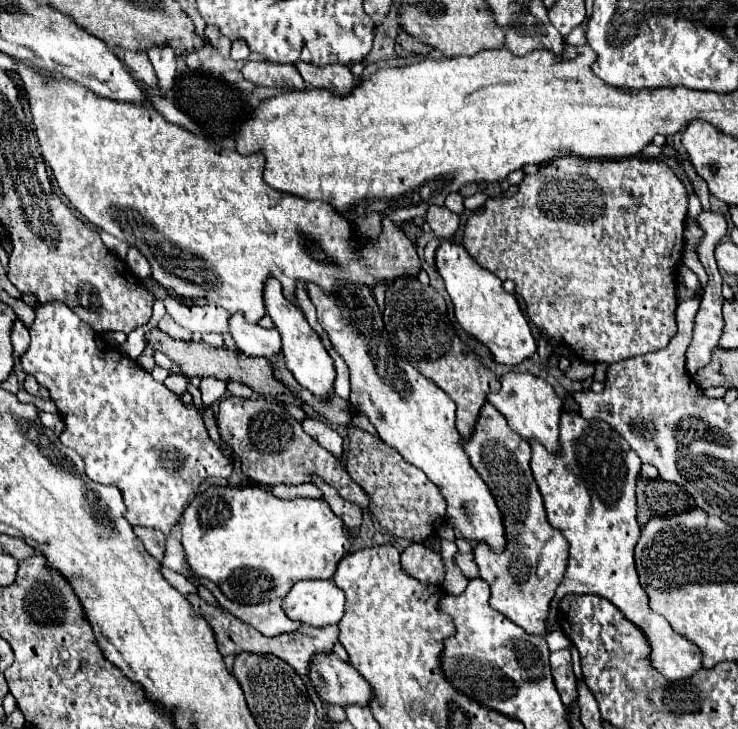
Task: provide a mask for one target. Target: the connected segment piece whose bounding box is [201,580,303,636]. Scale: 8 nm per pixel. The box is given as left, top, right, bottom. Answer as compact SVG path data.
M201 580L219 600L219 604L229 610L233 616L237 616L239 620L251 624L253 628L257 628L261 634L265 636L277 636L277 634L289 634L289 630L297 630L297 626L303 626L303 622L293 622L285 610L281 610L281 602L283 598L271 600L271 602L263 602L263 604L245 605L237 602L231 602L229 598L225 598L221 594L221 590L215 590L215 584L209 580Z

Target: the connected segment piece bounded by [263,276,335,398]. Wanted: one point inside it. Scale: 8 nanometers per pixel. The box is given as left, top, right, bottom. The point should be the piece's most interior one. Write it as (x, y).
(306, 357)

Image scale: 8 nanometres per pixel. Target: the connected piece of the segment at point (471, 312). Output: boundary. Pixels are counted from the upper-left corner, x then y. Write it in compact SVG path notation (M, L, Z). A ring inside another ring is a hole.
M443 240L435 254L435 266L453 300L455 316L461 328L471 336L475 336L479 342L483 342L491 350L497 362L515 366L537 350L531 328L525 316L521 314L515 296L503 288L503 282L495 274L479 266L475 258L461 244Z

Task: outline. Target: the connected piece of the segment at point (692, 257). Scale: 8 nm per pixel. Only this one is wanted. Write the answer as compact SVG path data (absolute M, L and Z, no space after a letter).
M684 248L682 261L697 275L704 290L705 286L707 286L708 275L699 260L696 250L692 251Z

